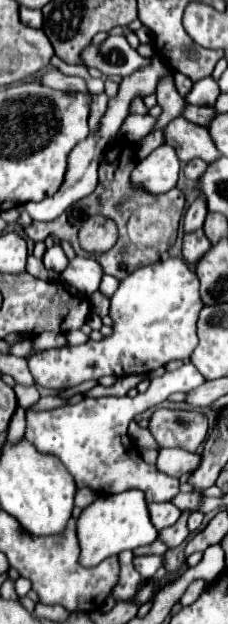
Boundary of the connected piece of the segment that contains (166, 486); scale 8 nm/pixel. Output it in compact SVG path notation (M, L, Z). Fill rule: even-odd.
M184 363L176 371L166 371L162 377L154 377L144 395L132 397L100 397L82 399L76 405L64 405L52 411L32 413L26 411L26 439L34 443L40 453L54 455L70 471L76 487L90 487L100 495L122 493L128 489L140 489L146 493L146 501L172 501L180 493L180 481L166 473L160 473L154 465L148 465L136 451L128 437L128 423L136 413L160 405L168 395L176 391L192 391L206 379L192 363Z

